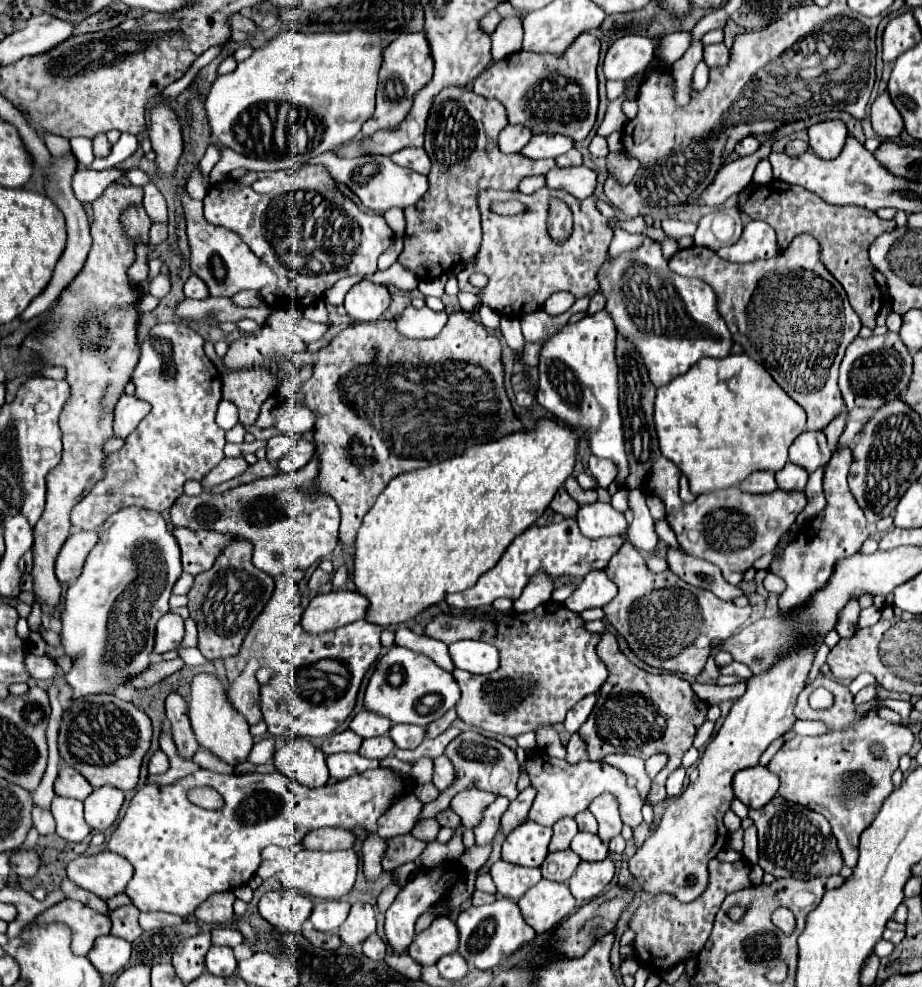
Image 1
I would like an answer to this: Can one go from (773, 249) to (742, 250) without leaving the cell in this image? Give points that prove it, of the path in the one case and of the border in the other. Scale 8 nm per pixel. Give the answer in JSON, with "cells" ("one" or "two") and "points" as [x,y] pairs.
{"cells":"one","points":[[762,247]]}

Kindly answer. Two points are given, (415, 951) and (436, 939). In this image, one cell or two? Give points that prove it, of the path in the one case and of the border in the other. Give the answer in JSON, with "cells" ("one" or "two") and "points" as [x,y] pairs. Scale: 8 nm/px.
{"cells":"one","points":[[421,957],[435,939]]}

